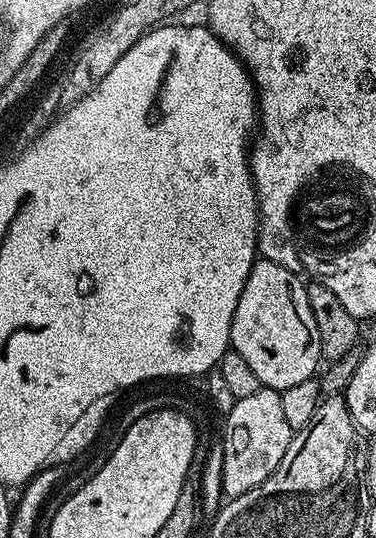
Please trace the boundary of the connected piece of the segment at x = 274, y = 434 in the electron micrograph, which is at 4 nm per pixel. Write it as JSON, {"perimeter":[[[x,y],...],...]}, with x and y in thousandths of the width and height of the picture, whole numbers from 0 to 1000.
{"perimeter":[[[713,721],[628,742],[593,781],[598,838],[588,844],[588,911],[601,928],[614,928],[699,900],[699,892],[742,870],[742,855],[753,855],[753,840],[763,840],[785,801],[753,781],[747,727]]]}

